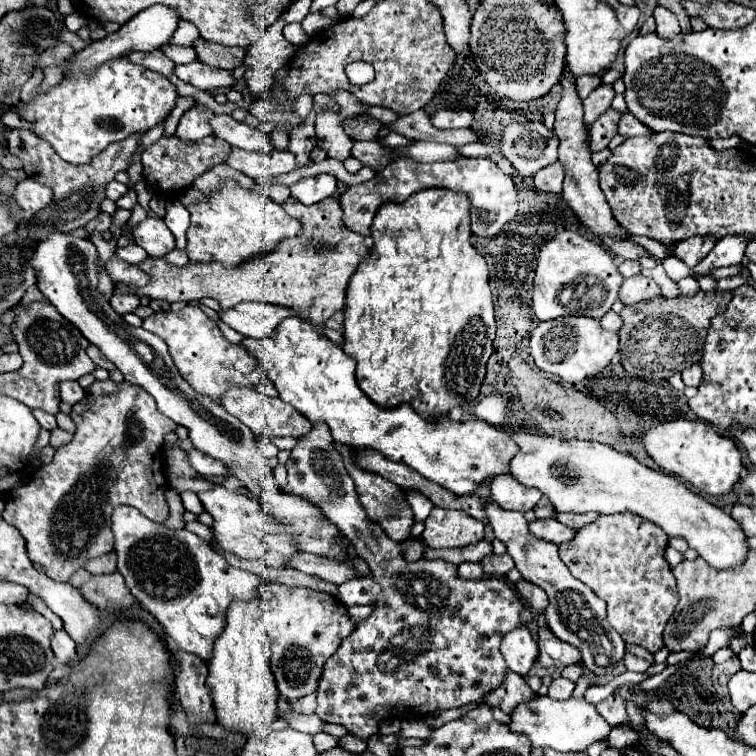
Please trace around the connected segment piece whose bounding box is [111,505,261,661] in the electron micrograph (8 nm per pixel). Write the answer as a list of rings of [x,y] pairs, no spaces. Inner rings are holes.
[[[115,507],[111,521],[115,535],[117,571],[125,577],[129,591],[137,597],[141,607],[161,623],[165,633],[175,643],[179,643],[183,651],[197,653],[209,661],[213,643],[227,623],[227,605],[233,599],[253,599],[261,579],[249,571],[235,567],[229,569],[229,563],[195,533],[155,523],[133,507]],[[211,599],[215,601],[215,611],[209,603]]]

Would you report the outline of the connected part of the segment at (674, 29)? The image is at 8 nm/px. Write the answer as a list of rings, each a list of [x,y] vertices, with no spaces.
[[[657,7],[655,13],[653,13],[653,17],[655,17],[655,21],[657,21],[657,35],[661,35],[661,37],[665,37],[665,39],[671,39],[673,35],[681,33],[679,21],[677,21],[677,17],[675,17],[669,9]]]

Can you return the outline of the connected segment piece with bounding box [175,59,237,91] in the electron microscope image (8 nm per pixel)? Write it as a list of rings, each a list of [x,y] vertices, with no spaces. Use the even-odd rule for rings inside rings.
[[[197,59],[187,65],[177,65],[175,75],[203,91],[207,91],[211,87],[235,87],[235,83],[237,83],[237,79],[233,77],[231,71],[205,65],[203,61],[197,61]]]

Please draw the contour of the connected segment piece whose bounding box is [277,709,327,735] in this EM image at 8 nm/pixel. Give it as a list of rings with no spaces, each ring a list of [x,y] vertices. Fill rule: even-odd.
[[[285,709],[285,711],[277,711],[279,719],[283,719],[291,729],[297,729],[297,731],[303,731],[303,733],[309,733],[309,735],[315,735],[319,731],[323,731],[323,727],[327,725],[317,713],[297,713],[293,709]]]

